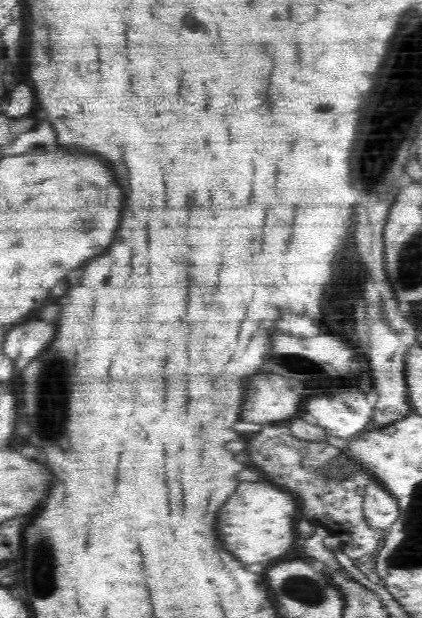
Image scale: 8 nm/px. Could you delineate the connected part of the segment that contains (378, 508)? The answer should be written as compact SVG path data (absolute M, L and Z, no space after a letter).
M369 482L363 497L363 514L366 524L374 531L380 531L384 535L390 530L390 526L399 518L398 506L390 495L384 495L376 482Z

